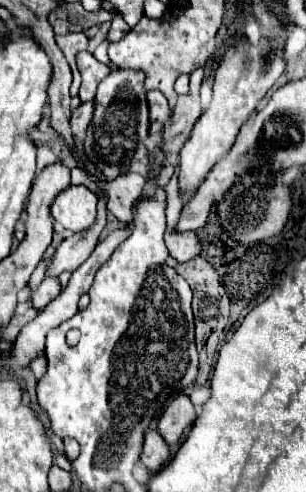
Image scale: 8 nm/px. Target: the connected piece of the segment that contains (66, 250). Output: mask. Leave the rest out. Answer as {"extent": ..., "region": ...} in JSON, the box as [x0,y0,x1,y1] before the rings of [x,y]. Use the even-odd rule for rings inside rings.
{"extent":[47,194,107,276],"region":[[[99,194],[95,224],[91,228],[83,230],[83,232],[71,234],[69,238],[65,238],[57,246],[55,258],[47,266],[47,276],[59,276],[65,270],[73,272],[73,270],[79,268],[79,264],[83,264],[91,256],[91,252],[95,250],[95,246],[99,242],[99,236],[101,236],[101,232],[105,228],[105,222],[107,222],[107,208],[105,208],[105,204],[107,204],[105,196]]]}

